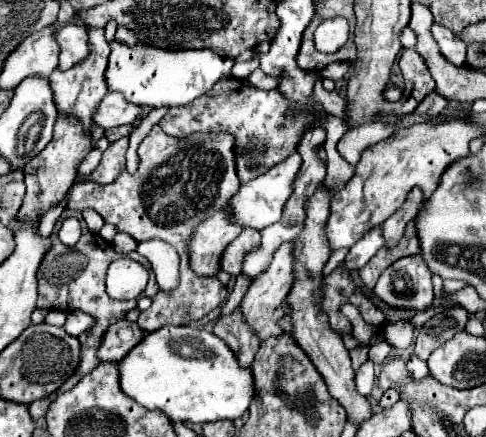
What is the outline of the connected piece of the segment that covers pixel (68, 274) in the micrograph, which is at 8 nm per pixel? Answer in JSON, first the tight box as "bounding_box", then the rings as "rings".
{"bounding_box":[28,210,136,420],"rings":[[[64,210],[62,214],[66,214],[66,218],[68,216],[74,216],[74,218],[80,220],[80,224],[82,224],[82,236],[80,236],[78,244],[74,244],[74,246],[62,244],[58,240],[58,230],[60,230],[60,224],[62,224],[64,216],[58,218],[58,222],[56,222],[56,226],[54,226],[54,230],[50,234],[52,246],[50,246],[48,254],[42,258],[42,264],[40,264],[38,274],[36,274],[38,276],[38,308],[64,310],[64,312],[68,312],[68,310],[82,310],[82,312],[92,314],[98,322],[96,322],[96,326],[88,334],[82,334],[78,338],[78,342],[80,342],[80,366],[76,368],[76,372],[56,392],[52,392],[50,396],[36,400],[36,402],[32,402],[28,406],[28,412],[30,412],[32,420],[44,418],[49,405],[55,400],[58,394],[70,390],[84,374],[88,374],[92,368],[96,368],[100,364],[100,360],[96,358],[96,346],[98,346],[98,340],[100,340],[104,328],[108,328],[110,322],[114,322],[114,320],[116,322],[122,320],[124,314],[128,312],[128,308],[134,308],[136,306],[136,300],[112,300],[106,294],[106,286],[104,286],[106,268],[110,266],[110,262],[118,260],[120,254],[106,240],[102,240],[98,234],[94,234],[94,232],[88,230],[88,226],[86,226],[86,222],[84,222],[84,218],[82,218],[82,214],[78,210]]]}

